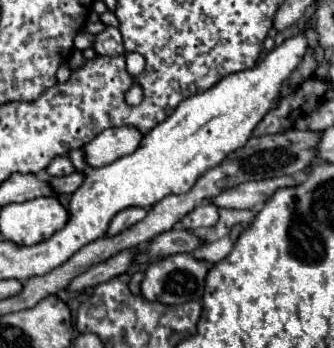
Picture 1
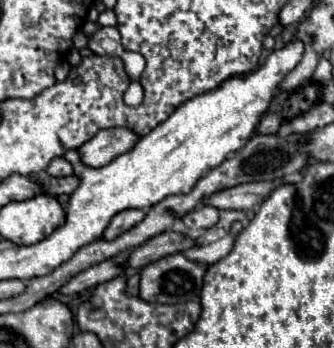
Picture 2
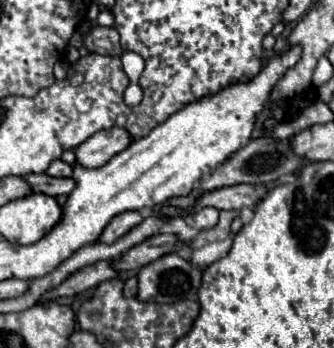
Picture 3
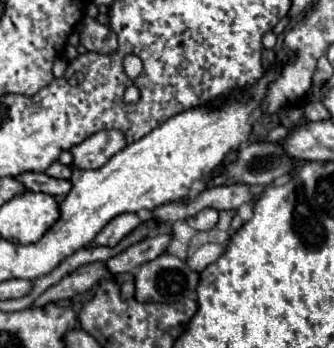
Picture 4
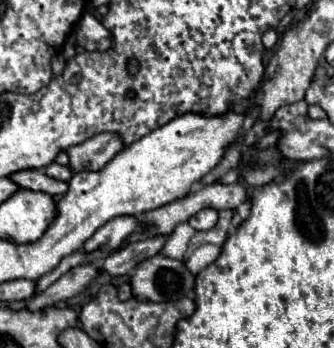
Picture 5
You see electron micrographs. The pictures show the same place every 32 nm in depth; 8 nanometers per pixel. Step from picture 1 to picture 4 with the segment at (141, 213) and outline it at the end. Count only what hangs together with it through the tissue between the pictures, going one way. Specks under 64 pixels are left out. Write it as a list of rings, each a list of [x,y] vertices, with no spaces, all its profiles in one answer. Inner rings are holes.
[[[120,214],[116,218],[112,218],[98,234],[96,240],[92,240],[90,244],[108,244],[108,248],[112,248],[112,244],[118,244],[124,236],[128,236],[128,232],[136,230],[140,226],[140,218],[136,214]]]

